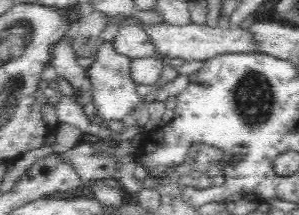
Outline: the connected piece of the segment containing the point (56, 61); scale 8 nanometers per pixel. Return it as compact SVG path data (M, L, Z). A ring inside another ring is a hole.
M71 37L69 42L61 39L52 52L51 66L55 68L57 75L64 77L75 88L79 89L83 85L83 79L87 75L87 70L77 63L77 54L73 50Z

